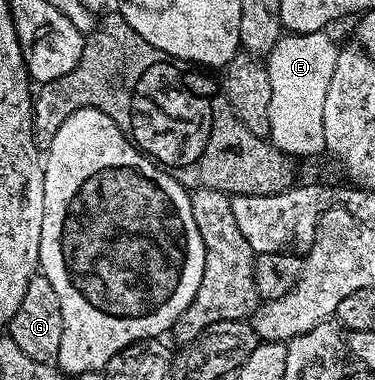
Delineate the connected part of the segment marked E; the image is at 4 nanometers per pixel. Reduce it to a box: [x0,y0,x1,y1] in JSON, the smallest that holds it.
[266,31,338,158]

